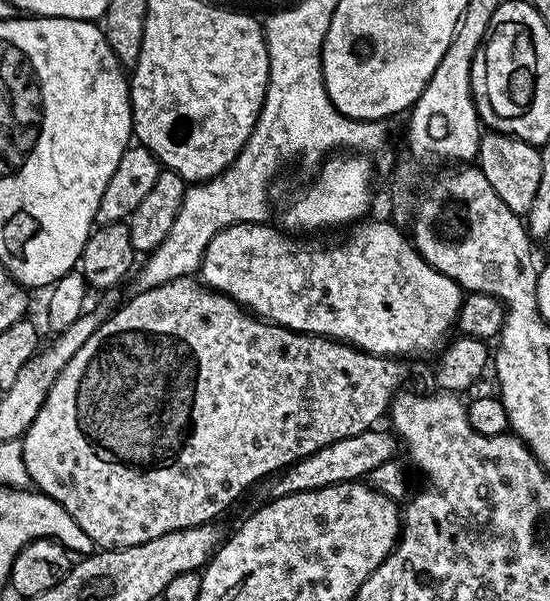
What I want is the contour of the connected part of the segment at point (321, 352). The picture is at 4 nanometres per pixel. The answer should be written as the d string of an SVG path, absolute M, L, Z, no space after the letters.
M194 276L178 277L136 294L132 301L127 301L124 305L122 302L101 323L101 327L97 327L97 331L89 335L88 341L81 346L81 351L77 351L77 355L73 355L73 359L65 363L41 411L37 411L37 419L33 419L21 438L28 482L38 492L61 503L65 511L69 511L69 515L77 519L81 531L85 531L85 535L89 535L91 542L100 550L137 547L141 543L149 543L149 539L169 535L169 531L192 529L214 522L219 519L215 517L221 516L242 495L243 489L249 488L254 481L278 474L288 465L294 465L303 457L313 455L321 447L332 445L337 439L361 435L361 431L378 426L379 416L382 413L384 416L390 410L395 394L400 392L402 385L399 384L407 377L407 369L403 366L406 364L400 358L378 357L366 353L364 349L357 349L346 341L317 337L310 333L295 333L292 329L273 325L244 309L233 298L210 289Z

